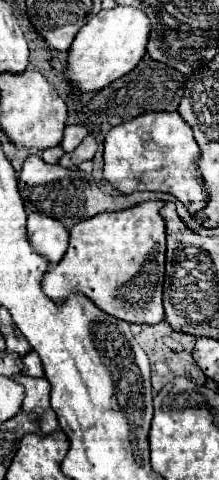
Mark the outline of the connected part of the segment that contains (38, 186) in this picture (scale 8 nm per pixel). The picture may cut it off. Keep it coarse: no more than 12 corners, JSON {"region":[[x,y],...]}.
{"region":[[29,156],[19,174],[25,210],[67,228],[101,212],[175,196],[135,192],[107,196],[81,170]]}

